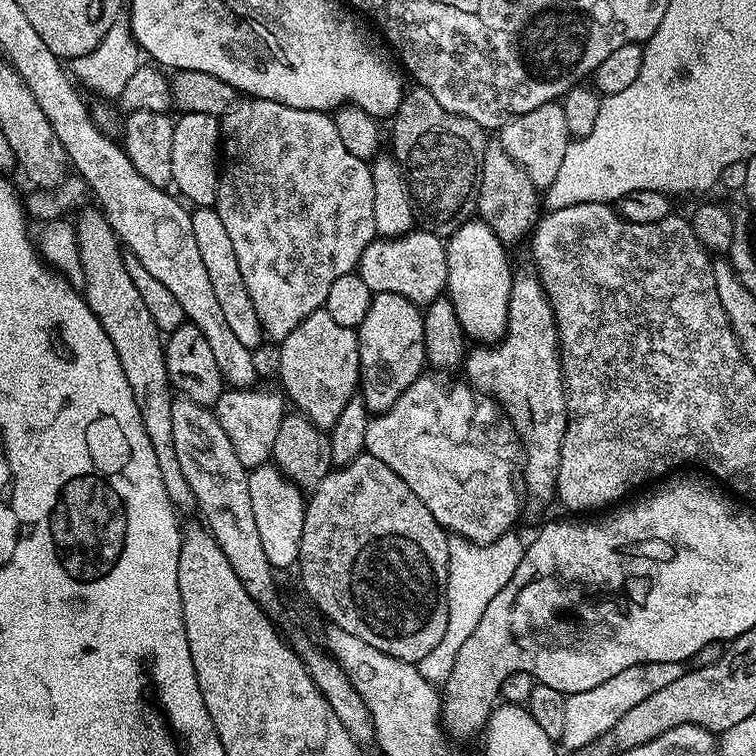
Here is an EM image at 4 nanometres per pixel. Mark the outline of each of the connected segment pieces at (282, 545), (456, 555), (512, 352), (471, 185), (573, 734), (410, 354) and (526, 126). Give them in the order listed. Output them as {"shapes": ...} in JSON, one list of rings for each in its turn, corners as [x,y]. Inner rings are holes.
{"shapes":[[[[260,464],[248,473],[250,482],[250,507],[254,510],[254,523],[262,538],[263,553],[273,569],[288,568],[300,559],[302,546],[302,522],[306,496],[287,476],[281,474],[275,464]]],[[[514,535],[500,536],[492,544],[476,544],[460,538],[454,546],[449,547],[446,634],[442,634],[442,642],[438,642],[438,646],[434,646],[434,650],[430,650],[430,654],[418,662],[422,678],[431,684],[443,686],[448,683],[454,662],[458,658],[458,650],[462,650],[466,638],[474,634],[474,626],[478,626],[482,614],[486,614],[486,606],[490,606],[494,594],[498,594],[498,590],[510,582],[514,570],[518,570],[520,559],[524,557],[525,545],[520,544],[519,538]]],[[[517,267],[512,273],[512,297],[508,307],[508,330],[501,340],[487,346],[476,346],[467,353],[462,365],[468,371],[467,383],[473,389],[484,391],[498,405],[501,413],[516,431],[522,445],[522,488],[532,500],[548,500],[556,496],[558,462],[568,425],[568,393],[564,387],[564,370],[560,367],[560,335],[548,295],[535,267]]],[[[419,86],[405,91],[404,101],[392,122],[390,150],[404,167],[404,178],[423,223],[424,220],[428,223],[427,231],[441,238],[452,236],[477,215],[482,162],[490,143],[489,137],[484,137],[485,129],[462,114],[446,110],[430,90]]],[[[683,661],[639,664],[625,668],[621,673],[614,674],[613,677],[590,690],[571,693],[565,702],[561,747],[564,746],[571,752],[577,752],[579,749],[594,743],[597,737],[611,729],[630,708],[634,708],[636,704],[640,704],[669,684],[673,684],[687,671],[687,665]]],[[[397,292],[373,295],[370,310],[358,329],[360,341],[360,383],[369,413],[388,412],[399,396],[426,368],[424,358],[424,313],[410,298]]],[[[560,102],[543,104],[538,110],[530,110],[521,116],[509,120],[498,132],[498,143],[526,170],[530,182],[538,190],[547,190],[558,178],[558,170],[562,166],[562,158],[566,158],[566,150],[570,143],[564,105]]]]}

